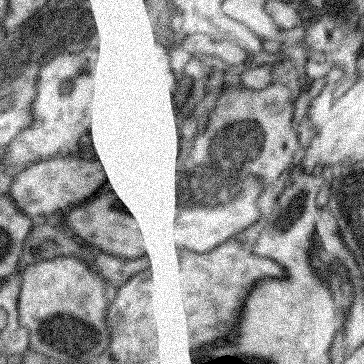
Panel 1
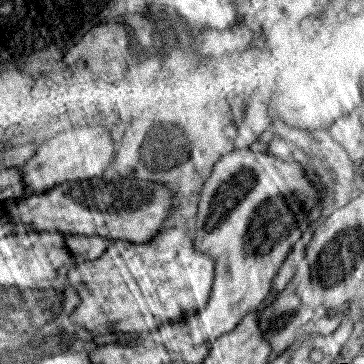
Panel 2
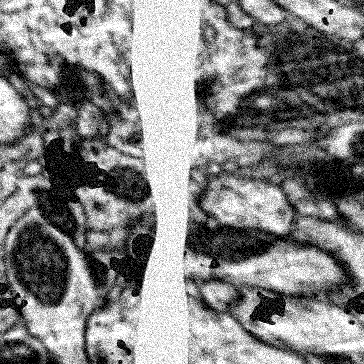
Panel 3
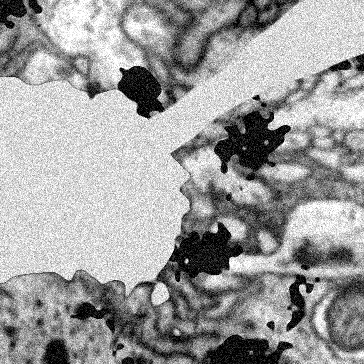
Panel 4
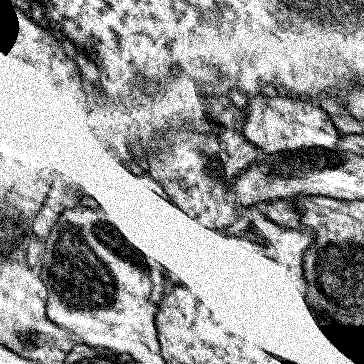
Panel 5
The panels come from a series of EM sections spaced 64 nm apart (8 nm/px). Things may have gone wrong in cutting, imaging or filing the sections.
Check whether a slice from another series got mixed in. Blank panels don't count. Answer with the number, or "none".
4

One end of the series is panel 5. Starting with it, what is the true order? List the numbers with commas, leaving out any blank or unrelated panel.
5, 3, 2, 1

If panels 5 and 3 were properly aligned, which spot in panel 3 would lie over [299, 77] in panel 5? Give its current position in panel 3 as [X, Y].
[251, 159]

